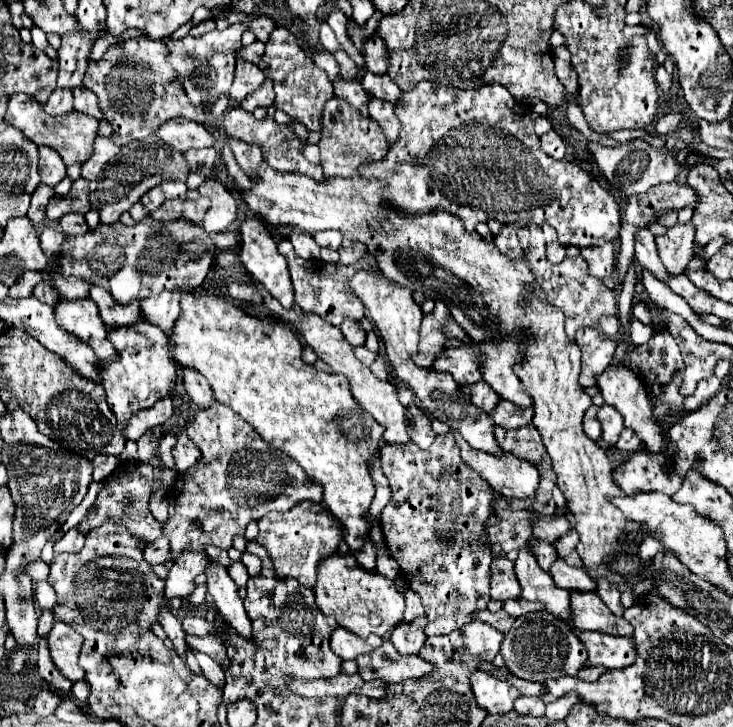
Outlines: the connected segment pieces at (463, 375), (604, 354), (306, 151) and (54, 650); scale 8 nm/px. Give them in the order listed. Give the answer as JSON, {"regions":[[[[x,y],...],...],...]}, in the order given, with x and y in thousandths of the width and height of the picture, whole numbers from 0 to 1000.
{"regions":[[[[630,476],[598,487],[587,506],[595,512],[614,512],[625,531],[647,528],[658,520],[652,512],[652,484]]],[[[791,451],[786,454],[786,473],[794,481],[794,512],[791,512],[791,531],[813,531],[816,512],[827,509],[827,503],[835,498],[840,468],[816,462],[808,451]]],[[[317,149],[306,157],[303,165],[303,176],[308,182],[308,187],[322,190],[322,193],[333,193],[341,198],[352,198],[360,209],[360,220],[379,237],[404,237],[404,239],[415,239],[428,245],[431,250],[445,248],[439,239],[439,228],[437,228],[437,215],[434,215],[434,201],[431,198],[412,198],[398,179],[385,171],[379,173],[371,162],[360,162],[360,165],[349,165],[344,157],[330,154],[327,149]]],[[[74,856],[65,872],[65,891],[76,919],[98,938],[115,933],[115,922],[106,916],[106,900],[112,891],[112,875],[101,869],[90,856]]]]}

